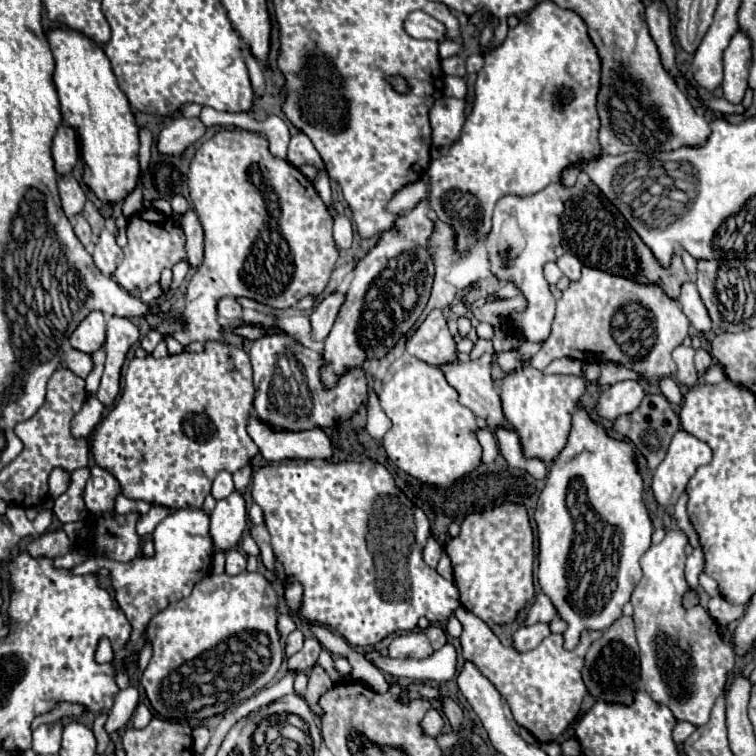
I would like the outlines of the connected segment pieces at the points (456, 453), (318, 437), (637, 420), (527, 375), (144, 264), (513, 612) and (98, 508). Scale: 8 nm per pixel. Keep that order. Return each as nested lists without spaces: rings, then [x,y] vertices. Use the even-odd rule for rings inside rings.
[[[423,361],[405,365],[383,383],[379,403],[393,423],[383,437],[383,447],[387,457],[407,475],[429,485],[449,487],[481,465],[475,415],[457,401],[457,391],[449,387],[437,367]]]
[[[249,417],[247,431],[261,455],[267,461],[279,463],[285,459],[305,459],[305,461],[329,461],[333,455],[333,445],[321,429],[301,431],[301,433],[275,433],[265,427],[257,417]]]
[[[645,395],[643,403],[633,413],[627,413],[627,415],[621,415],[615,419],[615,429],[623,437],[631,439],[631,443],[645,455],[647,467],[655,469],[665,459],[669,441],[671,441],[673,433],[679,429],[679,417],[663,395]]]
[[[523,367],[521,371],[509,373],[503,379],[501,403],[507,423],[515,429],[521,439],[523,455],[527,459],[541,459],[551,463],[565,447],[571,415],[585,393],[585,379],[577,375],[543,375],[533,367]]]
[[[145,209],[137,215],[133,215],[127,223],[127,247],[123,249],[123,263],[119,265],[119,269],[115,271],[115,281],[131,291],[137,289],[145,289],[153,283],[159,281],[161,271],[165,267],[173,267],[177,261],[185,259],[185,237],[183,231],[173,223],[171,217],[155,211],[155,209]]]
[[[505,501],[499,507],[485,509],[481,513],[471,513],[461,523],[461,533],[457,537],[451,537],[451,541],[445,547],[447,557],[453,565],[453,577],[455,585],[459,589],[461,605],[471,611],[481,621],[493,625],[511,625],[519,611],[533,599],[535,587],[533,587],[533,529],[529,523],[529,515],[523,503],[517,501]]]
[[[93,465],[91,467],[91,479],[87,481],[87,487],[85,487],[85,493],[83,493],[83,499],[85,499],[85,505],[87,509],[93,513],[93,515],[101,515],[101,513],[109,513],[113,511],[115,507],[115,499],[117,495],[121,495],[121,485],[117,483],[117,479],[105,471],[105,469],[99,469]],[[93,477],[103,477],[105,485],[101,489],[97,489],[93,485]]]

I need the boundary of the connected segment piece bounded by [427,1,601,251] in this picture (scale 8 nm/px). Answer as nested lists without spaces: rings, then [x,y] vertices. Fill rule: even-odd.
[[[543,1],[535,9],[525,13],[521,17],[519,25],[509,29],[507,39],[495,51],[485,55],[485,65],[477,73],[473,111],[471,111],[471,115],[467,117],[467,121],[463,125],[459,141],[453,143],[449,155],[445,155],[443,159],[431,161],[431,165],[427,169],[427,173],[431,177],[429,179],[429,203],[431,203],[431,209],[437,213],[437,219],[453,225],[453,229],[457,233],[457,247],[459,247],[459,251],[467,251],[479,235],[489,233],[493,207],[495,207],[495,203],[499,201],[501,195],[507,195],[507,193],[513,193],[513,195],[533,195],[533,193],[541,191],[543,187],[547,187],[549,183],[559,181],[565,167],[587,163],[589,159],[595,159],[601,153],[601,145],[599,145],[599,115],[597,115],[597,93],[599,93],[599,87],[601,87],[601,57],[599,57],[597,47],[593,45],[593,41],[589,37],[585,21],[575,11],[561,9],[553,1]]]

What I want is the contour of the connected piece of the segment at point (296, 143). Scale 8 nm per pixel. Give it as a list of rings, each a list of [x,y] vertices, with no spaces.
[[[297,133],[291,137],[291,143],[289,143],[289,153],[287,153],[287,159],[291,165],[299,167],[299,165],[315,165],[319,169],[323,169],[323,161],[321,157],[317,155],[313,143],[309,141],[309,137],[305,133]]]

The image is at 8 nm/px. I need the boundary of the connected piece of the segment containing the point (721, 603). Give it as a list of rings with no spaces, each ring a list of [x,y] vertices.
[[[711,597],[709,599],[709,615],[719,623],[719,625],[729,625],[733,621],[737,621],[743,615],[745,607],[737,607],[731,603],[725,603],[725,599],[721,597]]]

